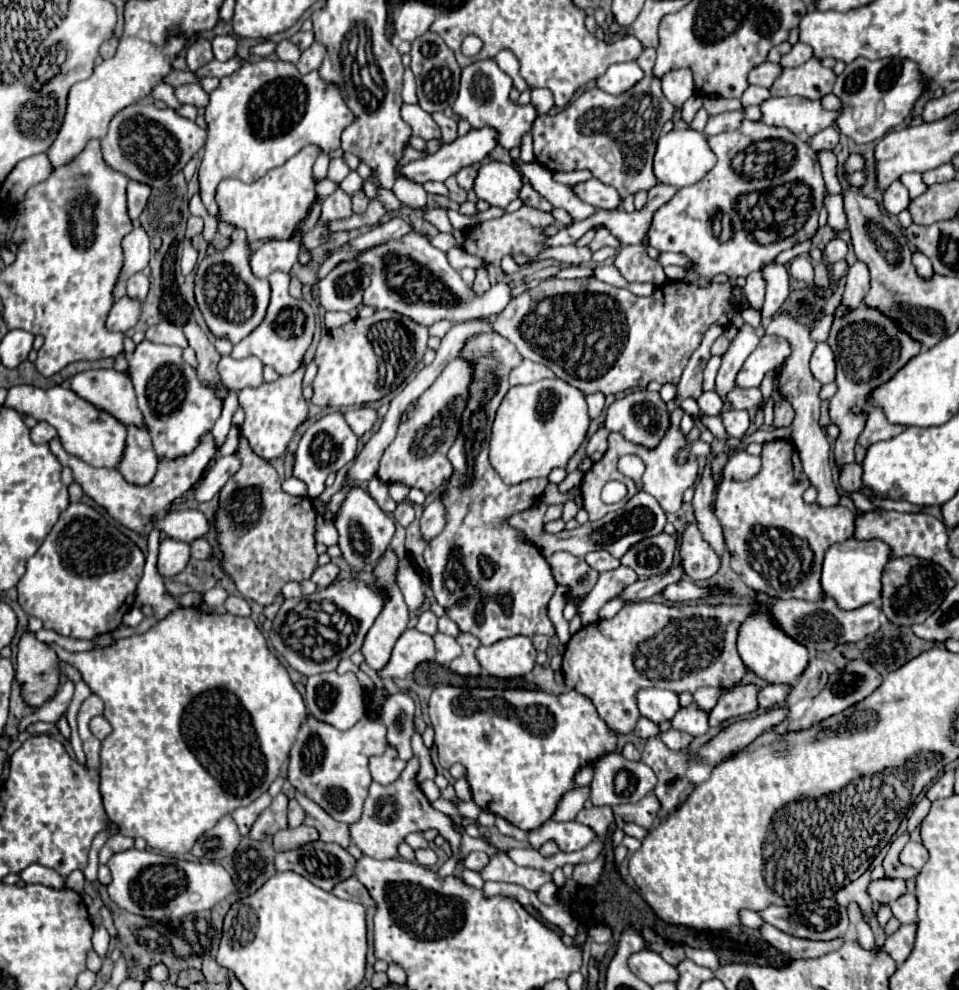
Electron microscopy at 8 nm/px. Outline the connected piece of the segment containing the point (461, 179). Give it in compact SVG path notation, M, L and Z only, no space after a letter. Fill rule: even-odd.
M467 166L463 168L459 174L457 174L457 184L463 188L463 190L471 190L473 188L473 182L475 182L475 176L477 176L477 170L473 166Z

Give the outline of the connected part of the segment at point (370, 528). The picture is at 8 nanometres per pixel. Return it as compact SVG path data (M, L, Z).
M353 486L351 492L347 494L335 526L339 530L339 548L341 548L343 560L355 572L365 570L367 566L375 564L381 558L381 554L387 550L387 544L391 542L393 530L395 530L393 520L377 506L377 502L365 490L361 490L357 486Z

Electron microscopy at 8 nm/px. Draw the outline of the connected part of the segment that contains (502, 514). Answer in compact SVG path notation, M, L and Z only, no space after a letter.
M485 332L481 336L475 336L473 340L469 340L469 344L465 344L459 356L465 356L465 360L473 358L477 360L477 364L473 362L473 380L469 382L469 400L465 404L465 412L461 414L461 432L457 434L457 440L447 452L447 458L453 466L453 474L441 498L441 504L445 504L445 528L439 536L435 536L429 542L429 552L423 552L431 590L435 590L437 604L445 608L445 616L451 618L461 632L477 636L485 646L519 634L529 638L535 634L555 636L553 624L547 618L547 604L557 588L553 574L549 572L549 564L545 556L541 556L539 548L525 540L523 532L507 526L509 516L533 508L541 500L549 480L533 478L509 486L499 478L499 474L493 470L487 458L487 440L491 436L491 424L495 420L495 412L503 396L509 390L509 372L521 364L521 356L513 348L513 344L497 332Z

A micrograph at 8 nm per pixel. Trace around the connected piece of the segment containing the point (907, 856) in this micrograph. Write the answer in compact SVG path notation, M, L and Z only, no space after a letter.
M909 840L909 842L905 844L905 848L903 848L903 852L901 852L899 858L901 858L903 864L909 864L909 866L921 870L921 868L925 866L927 858L929 858L929 852L927 852L927 848L925 848L921 842Z

